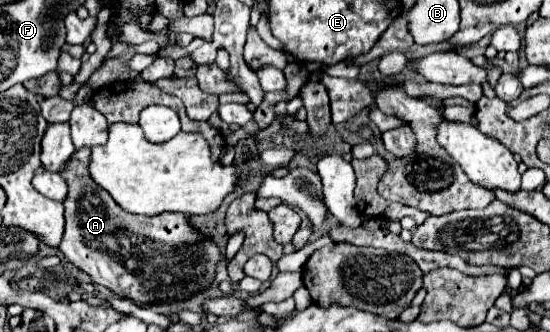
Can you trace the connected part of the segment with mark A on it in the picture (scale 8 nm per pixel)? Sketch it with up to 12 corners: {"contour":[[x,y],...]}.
{"contour":[[88,175],[68,183],[60,251],[136,303],[214,281],[220,249],[184,213],[134,215]]}

